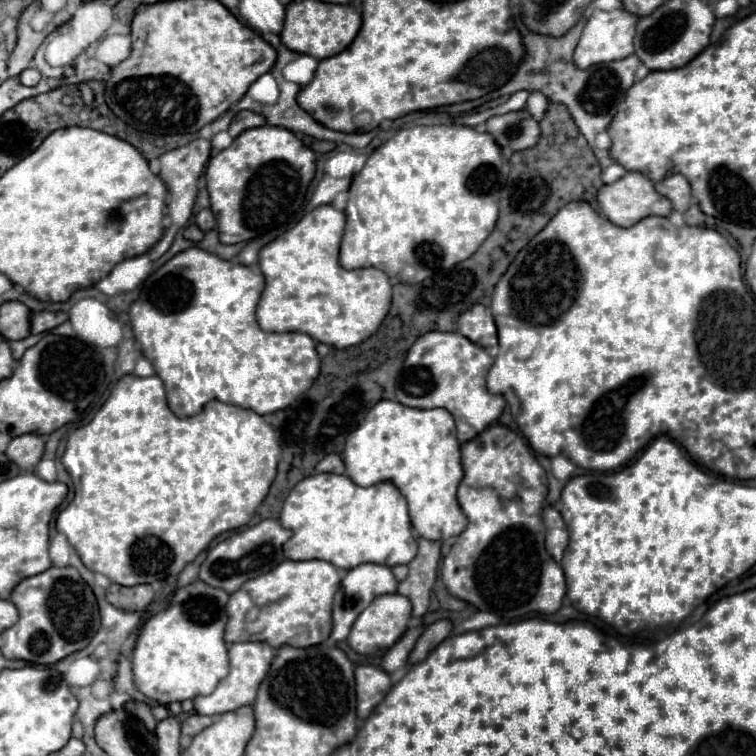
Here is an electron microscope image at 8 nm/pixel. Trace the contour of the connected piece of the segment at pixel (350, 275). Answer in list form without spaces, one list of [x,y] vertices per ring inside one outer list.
[[[319,205],[309,211],[295,227],[281,233],[277,239],[267,243],[259,253],[259,267],[265,275],[265,289],[257,305],[257,321],[263,331],[301,331],[315,341],[347,349],[365,341],[375,333],[391,307],[391,283],[389,277],[375,267],[347,271],[339,265],[339,243],[345,227],[345,213],[333,205]]]

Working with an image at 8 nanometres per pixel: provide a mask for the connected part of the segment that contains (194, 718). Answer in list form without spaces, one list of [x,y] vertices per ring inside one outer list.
[[[191,715],[181,723],[181,749],[187,749],[191,739],[201,733],[207,725],[213,723],[213,717],[203,717],[203,715]]]

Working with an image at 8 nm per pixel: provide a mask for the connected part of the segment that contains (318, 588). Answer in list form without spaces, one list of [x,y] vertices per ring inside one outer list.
[[[283,561],[275,569],[271,569],[265,575],[259,575],[247,583],[243,583],[241,589],[237,589],[227,603],[227,627],[225,627],[225,643],[235,641],[267,641],[271,647],[279,645],[295,645],[295,647],[307,647],[307,645],[319,645],[323,643],[331,633],[331,603],[335,589],[339,587],[339,581],[343,579],[343,571],[327,561]]]

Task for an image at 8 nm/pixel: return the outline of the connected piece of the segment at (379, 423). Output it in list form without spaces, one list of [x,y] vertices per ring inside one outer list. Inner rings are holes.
[[[389,399],[379,401],[365,415],[361,425],[347,437],[343,461],[345,461],[345,475],[361,487],[371,487],[381,481],[391,481],[407,499],[411,525],[421,537],[441,541],[459,535],[467,527],[467,517],[463,515],[457,501],[457,487],[463,479],[459,441],[455,437],[453,417],[445,409],[413,409],[401,405],[399,401],[389,401]]]

